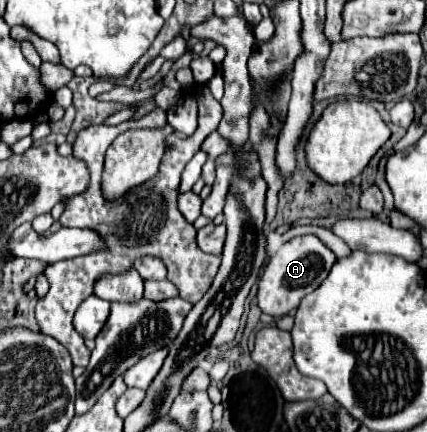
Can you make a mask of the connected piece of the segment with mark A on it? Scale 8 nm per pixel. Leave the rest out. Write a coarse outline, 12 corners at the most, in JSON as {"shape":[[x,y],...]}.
{"shape":[[314,234],[268,260],[258,306],[276,318],[298,308],[336,262]]}

